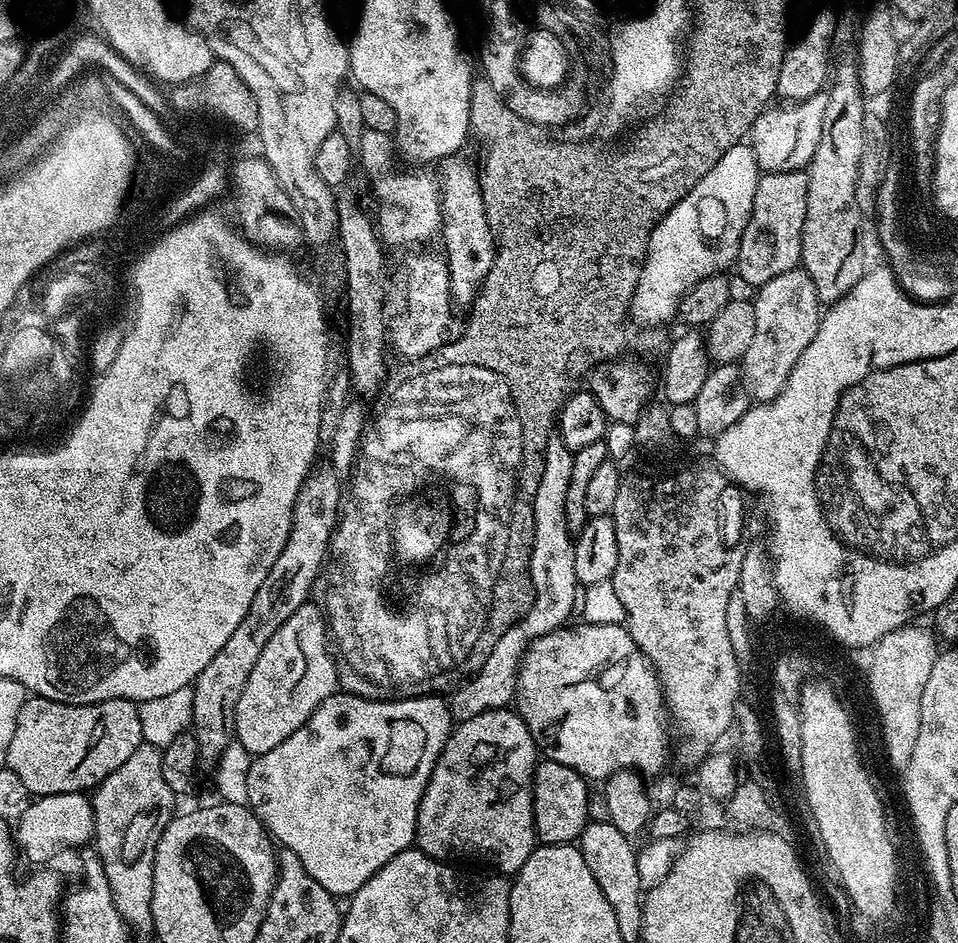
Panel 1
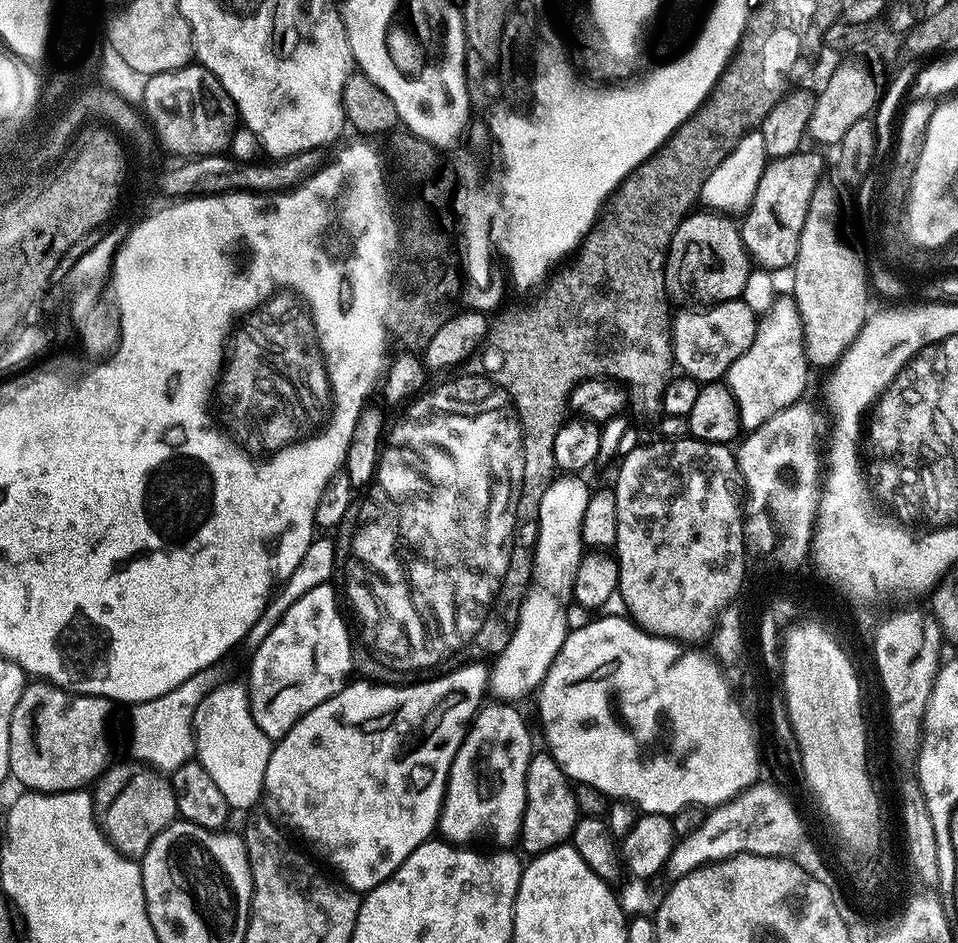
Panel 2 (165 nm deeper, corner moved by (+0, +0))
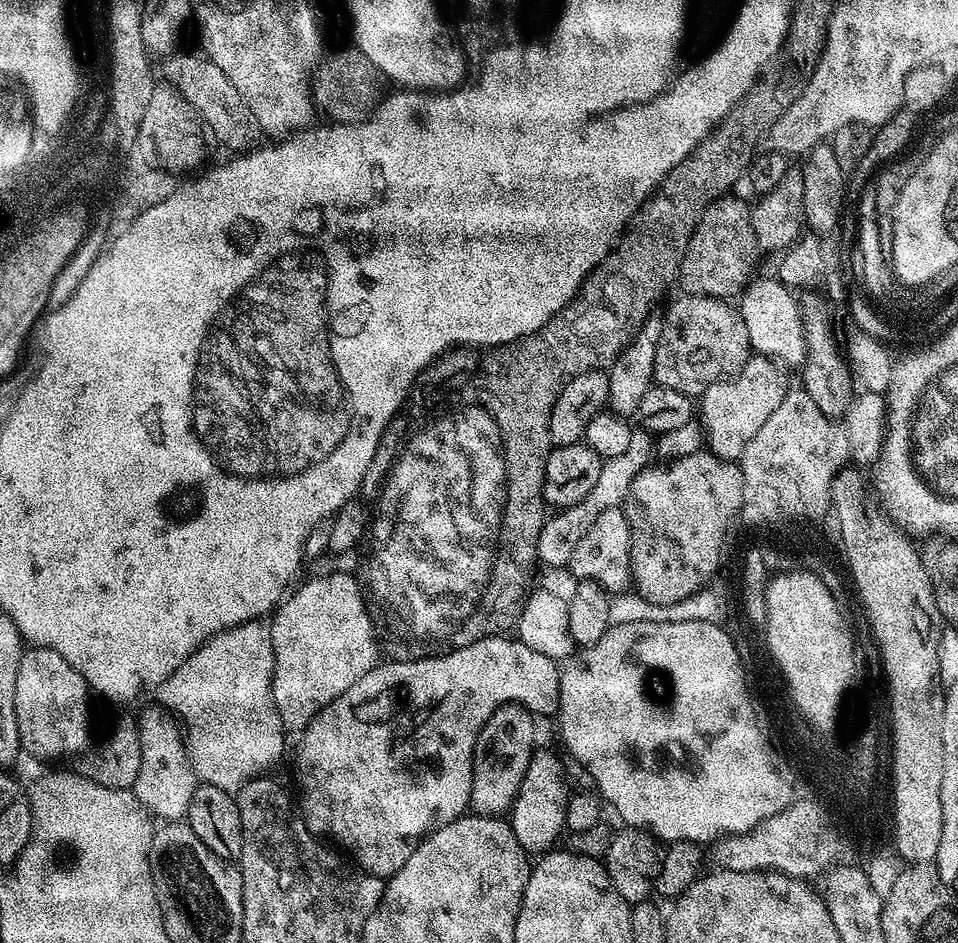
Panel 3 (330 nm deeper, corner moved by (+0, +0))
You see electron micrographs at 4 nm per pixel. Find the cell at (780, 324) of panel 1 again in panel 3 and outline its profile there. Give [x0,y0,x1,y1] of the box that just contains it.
[698,354,786,461]

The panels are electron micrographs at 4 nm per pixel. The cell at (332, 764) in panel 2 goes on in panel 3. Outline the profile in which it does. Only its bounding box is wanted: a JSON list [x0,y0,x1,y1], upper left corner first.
[296,635,560,878]

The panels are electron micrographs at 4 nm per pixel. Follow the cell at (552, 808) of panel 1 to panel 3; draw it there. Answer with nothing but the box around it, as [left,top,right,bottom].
[510,751,570,854]

